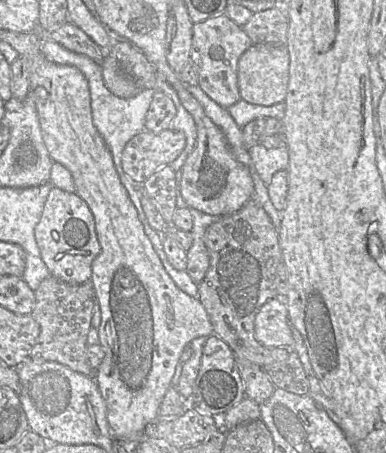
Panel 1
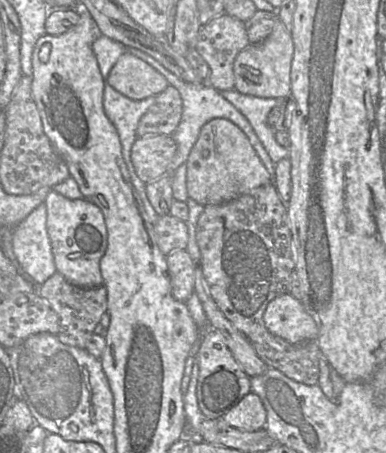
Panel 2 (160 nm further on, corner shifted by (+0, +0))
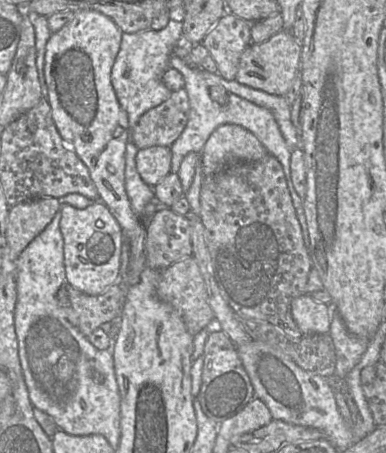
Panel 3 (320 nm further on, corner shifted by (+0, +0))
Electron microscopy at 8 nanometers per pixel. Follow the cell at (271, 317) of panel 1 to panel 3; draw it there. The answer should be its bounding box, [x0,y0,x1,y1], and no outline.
[291,294,332,335]

